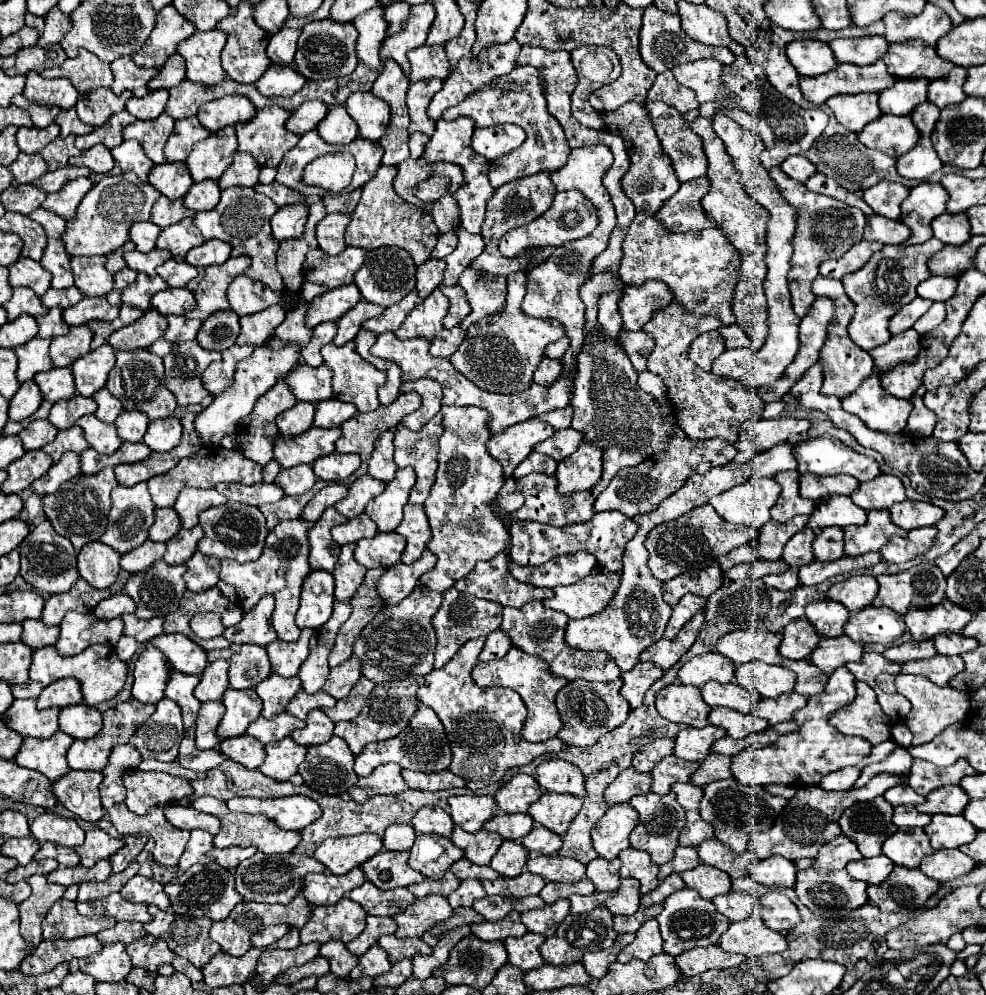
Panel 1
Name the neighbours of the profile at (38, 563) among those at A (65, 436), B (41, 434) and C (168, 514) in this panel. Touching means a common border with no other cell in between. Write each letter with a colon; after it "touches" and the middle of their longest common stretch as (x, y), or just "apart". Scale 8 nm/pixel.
A: apart
B: apart
C: apart

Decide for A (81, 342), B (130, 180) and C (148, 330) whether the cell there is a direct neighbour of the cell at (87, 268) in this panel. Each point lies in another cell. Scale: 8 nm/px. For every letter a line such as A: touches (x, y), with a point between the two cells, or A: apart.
A: apart
B: touches (88, 255)
C: apart

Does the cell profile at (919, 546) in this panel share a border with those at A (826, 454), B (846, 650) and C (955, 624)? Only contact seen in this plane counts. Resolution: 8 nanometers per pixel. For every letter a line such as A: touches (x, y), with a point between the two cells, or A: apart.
A: apart
B: apart
C: apart

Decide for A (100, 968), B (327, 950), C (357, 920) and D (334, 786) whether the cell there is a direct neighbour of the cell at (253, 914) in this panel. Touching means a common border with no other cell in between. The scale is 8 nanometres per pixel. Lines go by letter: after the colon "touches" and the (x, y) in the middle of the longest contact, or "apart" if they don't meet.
A: apart
B: apart
C: touches (308, 918)
D: apart

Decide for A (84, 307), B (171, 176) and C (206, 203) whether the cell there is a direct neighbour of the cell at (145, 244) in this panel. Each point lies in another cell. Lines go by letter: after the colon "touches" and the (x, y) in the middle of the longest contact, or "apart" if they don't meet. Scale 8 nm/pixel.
A: apart
B: apart
C: apart

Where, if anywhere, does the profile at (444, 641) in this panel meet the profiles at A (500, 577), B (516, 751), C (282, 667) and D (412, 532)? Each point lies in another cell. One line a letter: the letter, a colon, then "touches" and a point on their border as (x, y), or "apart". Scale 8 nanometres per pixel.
A: touches (478, 597)
B: touches (458, 650)
C: apart
D: apart

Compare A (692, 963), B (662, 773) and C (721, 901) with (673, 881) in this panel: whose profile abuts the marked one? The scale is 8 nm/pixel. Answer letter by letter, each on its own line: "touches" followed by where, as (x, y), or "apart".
A: apart
B: apart
C: apart

